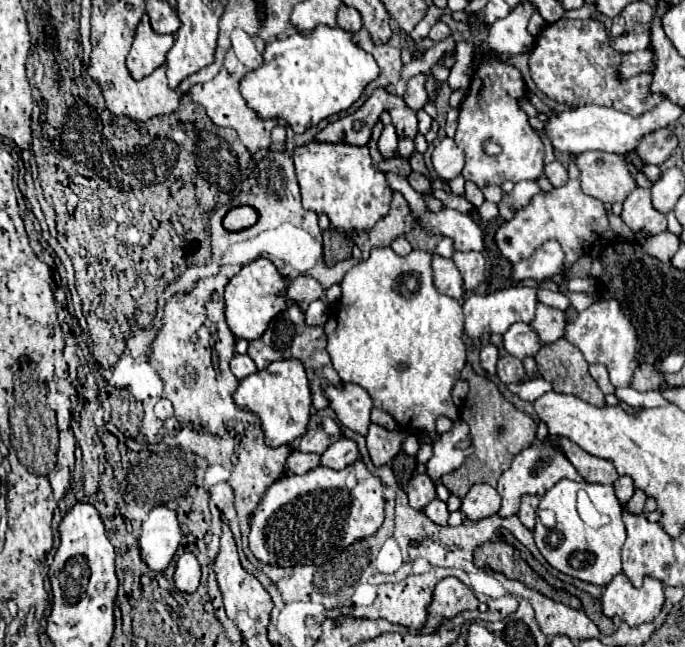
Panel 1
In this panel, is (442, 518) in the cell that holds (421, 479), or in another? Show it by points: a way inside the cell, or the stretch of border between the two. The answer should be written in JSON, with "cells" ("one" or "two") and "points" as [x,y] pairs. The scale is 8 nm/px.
{"cells":"two","points":[[422,511],[426,506],[428,506],[428,504],[430,504],[430,502],[432,502],[432,500],[434,500],[434,498],[437,497]]}

